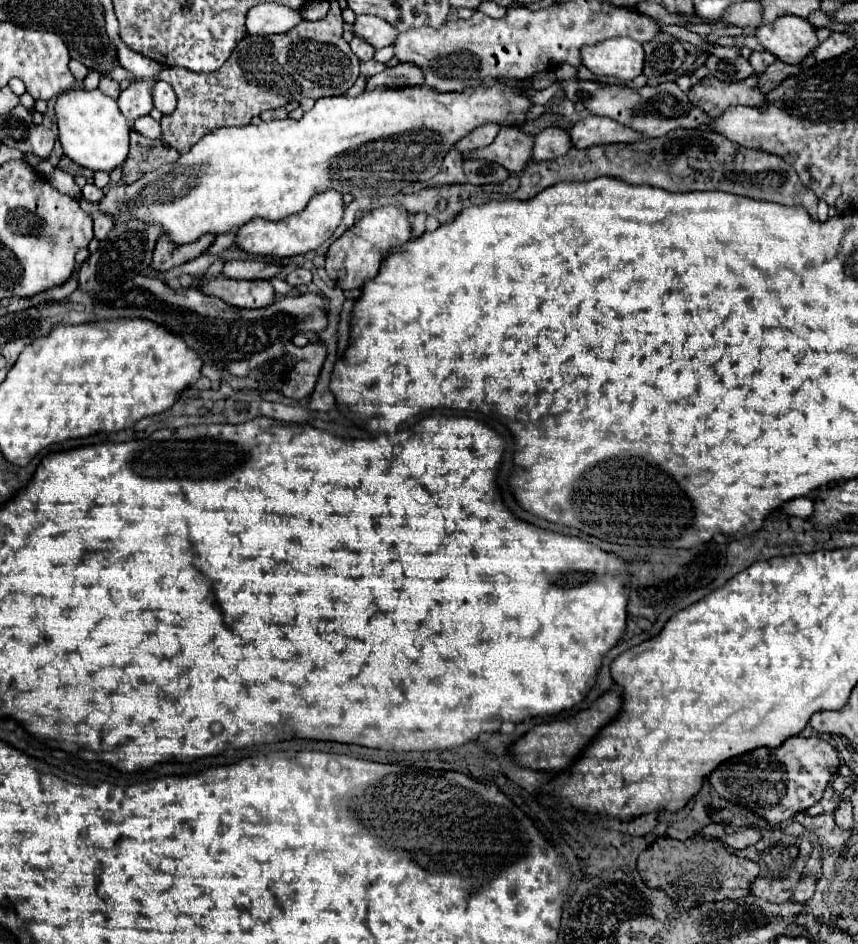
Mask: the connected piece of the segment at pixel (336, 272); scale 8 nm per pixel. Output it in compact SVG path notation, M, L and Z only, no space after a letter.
M395 205L377 207L377 209L369 211L369 213L365 213L351 229L347 229L329 247L329 253L327 253L327 259L325 259L327 275L343 291L359 289L359 287L365 285L365 281L377 277L383 257L391 249L403 245L409 239L411 239L411 225L409 225L407 211L403 211L403 209L395 207Z

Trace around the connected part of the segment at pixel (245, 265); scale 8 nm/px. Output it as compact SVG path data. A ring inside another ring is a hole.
M259 259L245 261L227 261L221 275L225 279L271 279L279 273L279 267L273 263L265 263Z

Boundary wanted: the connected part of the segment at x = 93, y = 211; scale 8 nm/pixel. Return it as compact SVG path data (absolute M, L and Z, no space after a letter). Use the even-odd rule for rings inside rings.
M81 199L81 201L79 201L79 205L83 205L83 209L85 209L85 211L89 211L89 215L93 217L95 237L97 237L99 241L103 241L103 237L107 237L107 235L109 235L109 231L111 231L111 227L113 227L111 217L107 217L107 215L99 213L99 211L97 211L97 203L87 203L85 199Z

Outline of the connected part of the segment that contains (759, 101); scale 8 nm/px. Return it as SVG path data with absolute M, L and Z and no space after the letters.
M757 75L739 83L725 83L717 77L703 77L689 89L691 103L709 117L721 115L731 105L763 105L765 95L757 89Z

